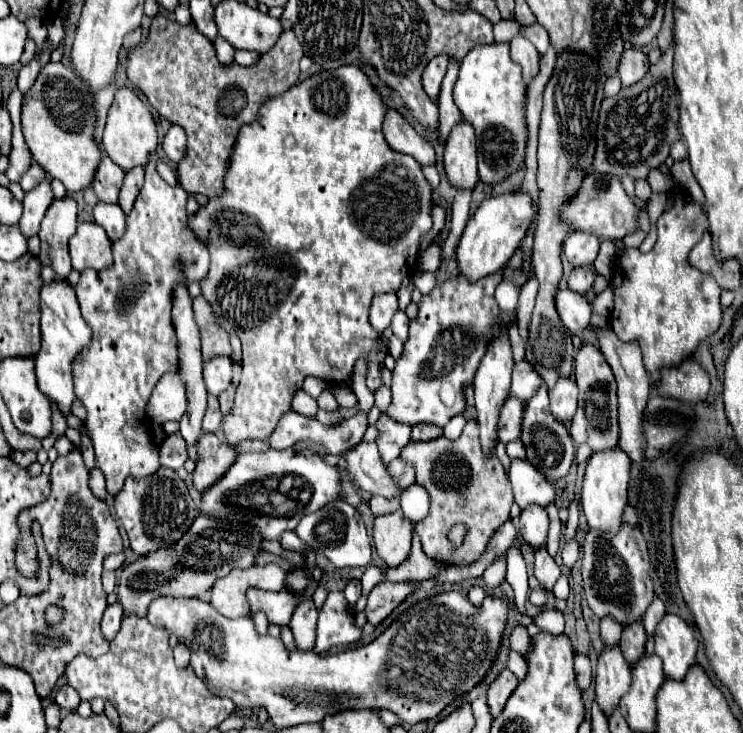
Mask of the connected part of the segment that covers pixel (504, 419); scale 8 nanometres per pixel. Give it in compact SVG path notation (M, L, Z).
M511 396L507 400L507 404L503 404L503 412L499 416L501 424L499 424L499 440L501 442L513 442L521 436L521 422L523 422L523 412L525 412L525 404L523 400Z

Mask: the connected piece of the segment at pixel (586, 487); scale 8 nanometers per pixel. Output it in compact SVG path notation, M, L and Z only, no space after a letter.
M619 448L607 450L607 452L595 452L589 458L583 488L581 488L581 506L591 530L601 530L611 534L619 532L623 524L623 512L627 506L629 470L631 470L631 460Z

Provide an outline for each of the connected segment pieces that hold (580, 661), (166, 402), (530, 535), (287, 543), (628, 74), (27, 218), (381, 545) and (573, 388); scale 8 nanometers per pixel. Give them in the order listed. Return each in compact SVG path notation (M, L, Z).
M577 654L575 656L575 674L577 674L579 688L585 690L591 684L591 676L593 676L593 668L591 668L591 662L589 662L587 654Z
M165 374L153 388L147 404L147 414L153 424L165 424L169 420L181 420L187 412L187 392L185 382L179 374Z
M527 508L527 512L521 512L521 536L523 540L533 548L545 548L547 546L547 526L549 518L547 512L541 508Z
M285 532L285 534L281 536L281 544L283 544L285 548L295 548L297 552L301 552L301 550L305 548L305 544L299 540L299 536L297 536L295 532Z
M629 48L623 52L621 64L619 64L619 78L621 78L623 86L633 86L647 72L649 72L649 60L647 60L645 50Z
M45 176L35 188L25 192L23 198L23 216L19 220L19 228L23 228L23 234L27 238L35 236L39 232L39 224L53 202L53 190L51 190L51 178Z
M401 510L375 518L373 542L377 554L389 568L397 568L409 558L411 540L413 540L413 522L405 518Z
M559 378L557 384L549 390L551 410L561 422L569 422L575 416L577 408L577 384L573 378Z

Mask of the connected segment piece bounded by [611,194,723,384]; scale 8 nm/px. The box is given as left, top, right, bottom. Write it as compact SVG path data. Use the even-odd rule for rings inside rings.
M685 194L673 196L673 206L657 220L657 242L651 252L641 254L635 248L627 248L613 272L615 308L611 312L611 326L621 342L639 342L643 350L643 366L653 384L659 384L659 372L663 368L675 368L689 358L697 346L715 334L721 326L721 304L715 280L695 272L687 264L691 248L699 242L699 236L707 230L707 216L701 208L687 200Z

